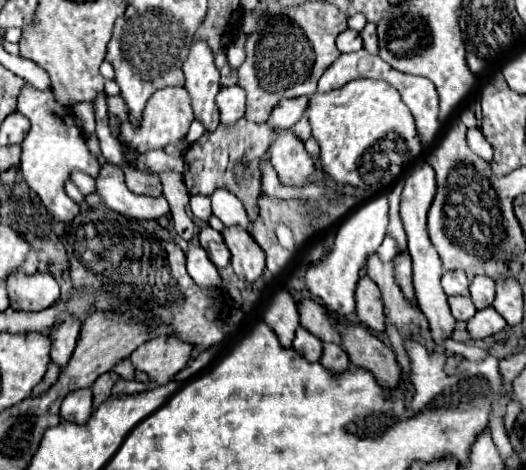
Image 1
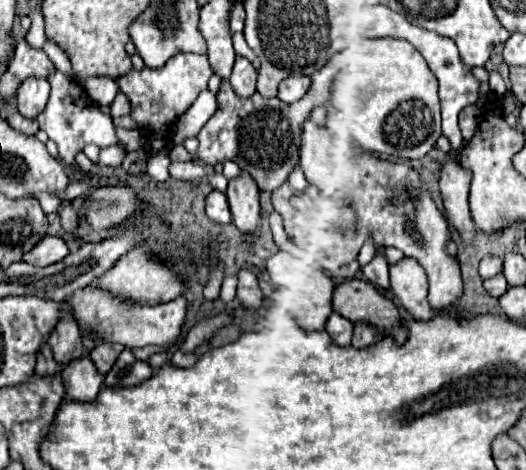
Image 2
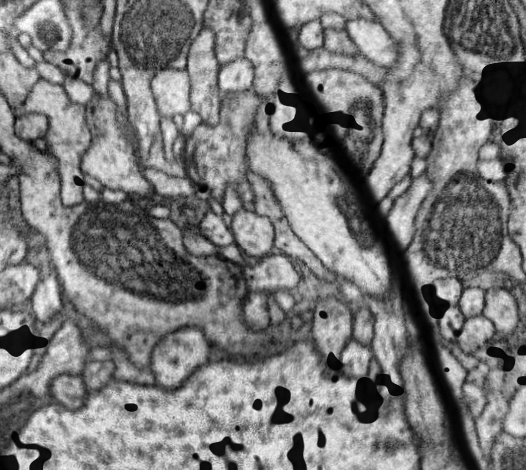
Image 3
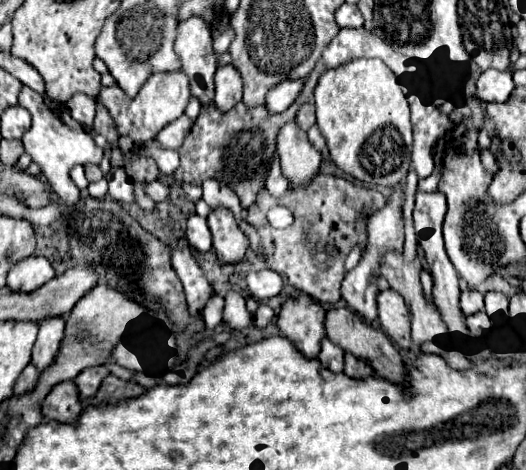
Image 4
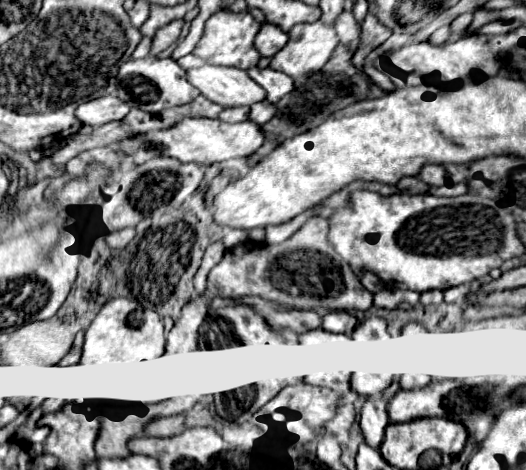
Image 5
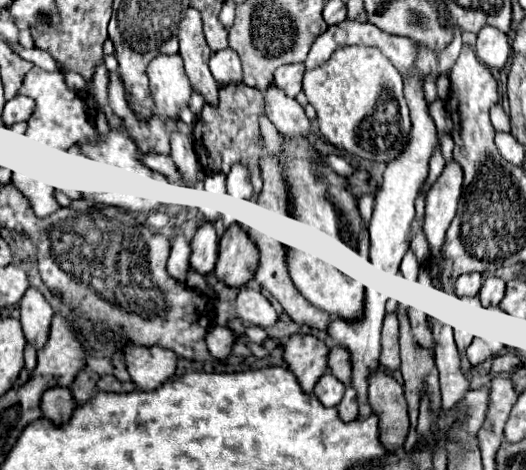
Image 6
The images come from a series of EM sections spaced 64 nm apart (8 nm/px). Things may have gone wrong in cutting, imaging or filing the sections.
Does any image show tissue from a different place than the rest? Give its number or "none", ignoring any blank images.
5

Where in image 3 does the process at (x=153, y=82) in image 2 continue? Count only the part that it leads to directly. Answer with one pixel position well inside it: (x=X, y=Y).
(x=171, y=89)

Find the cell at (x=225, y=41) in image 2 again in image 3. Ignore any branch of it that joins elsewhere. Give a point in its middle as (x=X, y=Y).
(x=205, y=98)

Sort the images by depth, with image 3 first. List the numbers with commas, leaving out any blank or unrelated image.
3, 6, 1, 4, 2

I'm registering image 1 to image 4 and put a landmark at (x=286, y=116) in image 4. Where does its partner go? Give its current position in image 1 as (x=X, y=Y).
(x=283, y=134)

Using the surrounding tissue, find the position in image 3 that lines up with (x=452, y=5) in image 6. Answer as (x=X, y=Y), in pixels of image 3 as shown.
(x=455, y=45)

